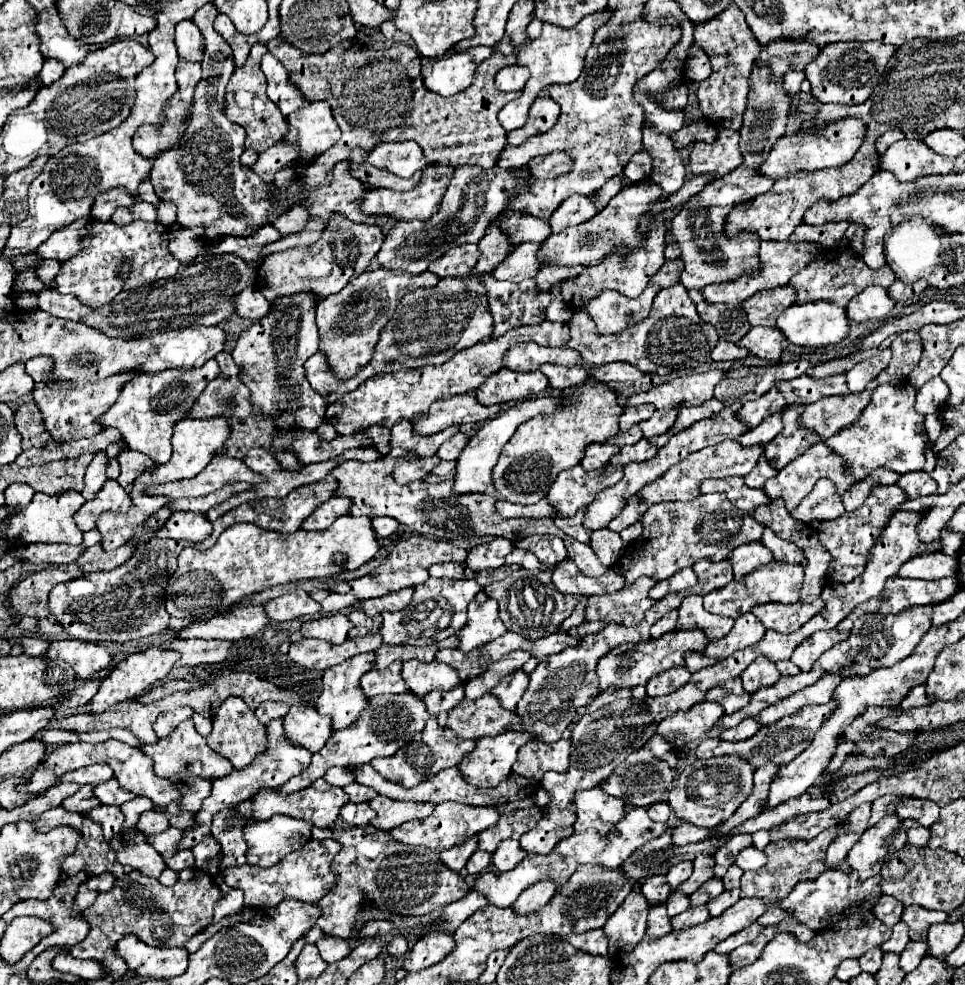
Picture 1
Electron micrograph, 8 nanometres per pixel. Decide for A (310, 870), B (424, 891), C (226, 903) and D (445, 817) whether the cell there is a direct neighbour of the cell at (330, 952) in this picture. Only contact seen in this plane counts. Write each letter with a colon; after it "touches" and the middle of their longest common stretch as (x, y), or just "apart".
A: apart
B: touches (337, 936)
C: apart
D: apart

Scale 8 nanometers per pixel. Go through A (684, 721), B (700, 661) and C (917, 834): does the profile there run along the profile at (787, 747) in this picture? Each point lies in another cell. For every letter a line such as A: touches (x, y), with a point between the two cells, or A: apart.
A: touches (700, 739)
B: apart
C: apart

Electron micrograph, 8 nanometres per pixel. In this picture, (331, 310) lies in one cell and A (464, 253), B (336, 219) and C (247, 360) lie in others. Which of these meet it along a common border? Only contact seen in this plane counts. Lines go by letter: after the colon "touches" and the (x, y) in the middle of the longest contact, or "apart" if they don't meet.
A: touches (433, 273)
B: touches (344, 287)
C: touches (316, 325)

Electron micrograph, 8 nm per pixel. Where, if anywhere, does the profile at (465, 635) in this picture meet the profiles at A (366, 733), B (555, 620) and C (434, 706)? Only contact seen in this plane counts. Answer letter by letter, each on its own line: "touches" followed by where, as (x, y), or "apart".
A: apart
B: touches (498, 612)
C: apart

